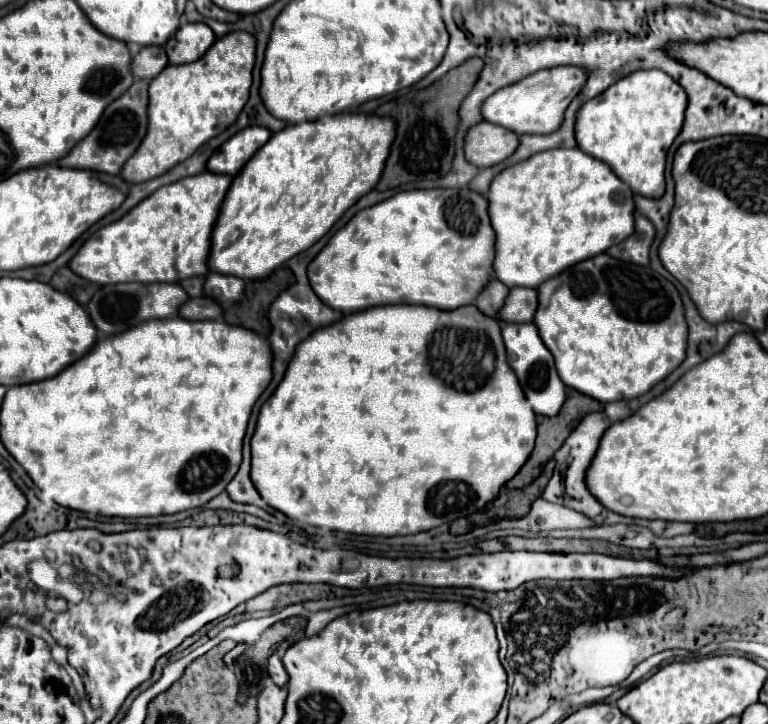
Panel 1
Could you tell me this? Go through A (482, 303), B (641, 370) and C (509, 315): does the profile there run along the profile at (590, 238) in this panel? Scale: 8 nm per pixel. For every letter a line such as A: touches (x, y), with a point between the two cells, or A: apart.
A: touches (503, 282)
B: touches (571, 267)
C: touches (524, 286)

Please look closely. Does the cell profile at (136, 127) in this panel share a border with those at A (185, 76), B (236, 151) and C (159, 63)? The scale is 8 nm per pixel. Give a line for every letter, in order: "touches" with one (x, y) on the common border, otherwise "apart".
A: touches (146, 130)
B: apart
C: touches (143, 78)

